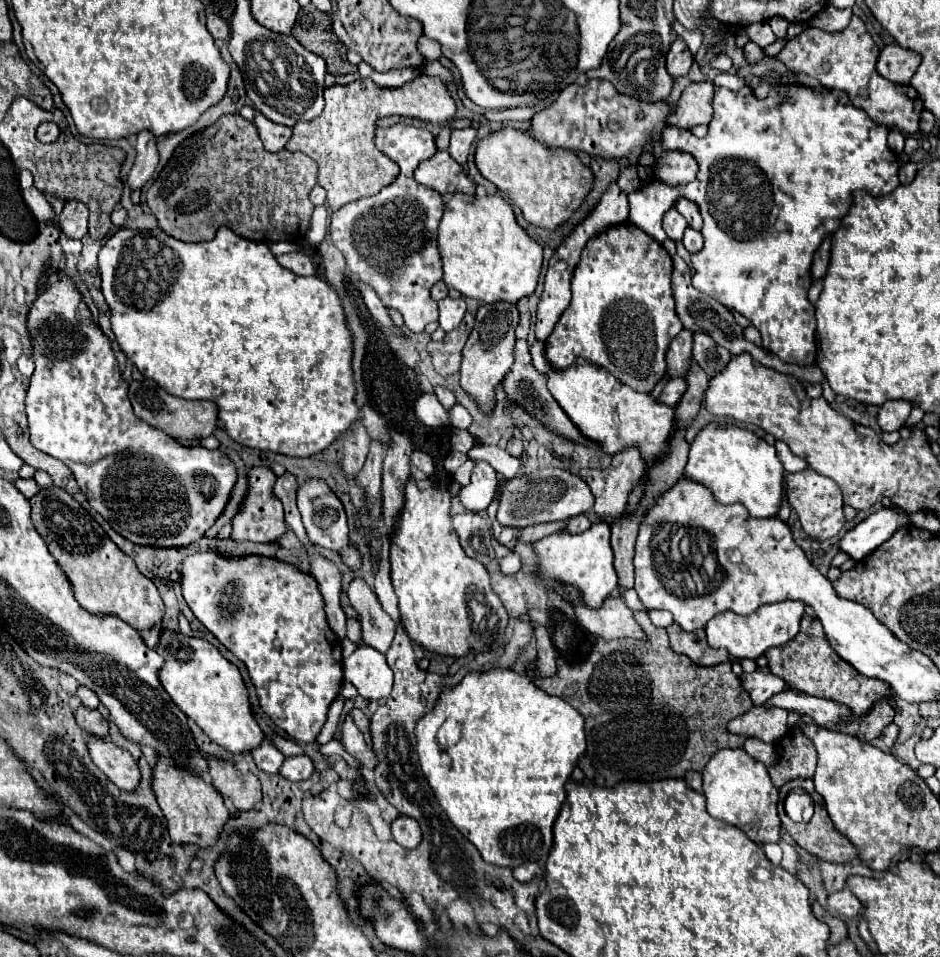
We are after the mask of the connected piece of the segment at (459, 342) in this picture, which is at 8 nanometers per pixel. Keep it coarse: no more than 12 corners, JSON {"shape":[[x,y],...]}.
{"shape":[[473,314],[429,342],[427,352],[441,376],[459,370],[461,350],[473,328]]}

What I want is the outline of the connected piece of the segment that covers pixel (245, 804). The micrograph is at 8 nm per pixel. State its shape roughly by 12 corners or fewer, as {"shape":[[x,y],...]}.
{"shape":[[209,762],[213,786],[235,810],[261,800],[255,774],[243,776],[233,762]]}

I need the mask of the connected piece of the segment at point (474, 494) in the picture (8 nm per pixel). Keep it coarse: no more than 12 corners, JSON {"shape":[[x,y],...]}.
{"shape":[[479,462],[459,498],[485,510],[497,490],[497,472]]}

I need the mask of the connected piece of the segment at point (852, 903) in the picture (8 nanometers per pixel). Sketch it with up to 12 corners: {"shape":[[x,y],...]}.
{"shape":[[839,890],[827,898],[827,908],[841,916],[855,918],[861,902]]}

